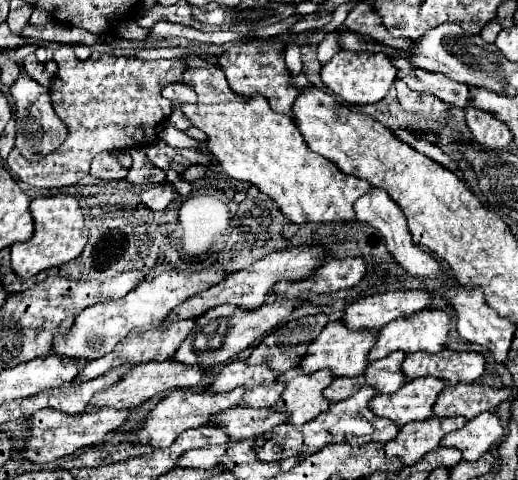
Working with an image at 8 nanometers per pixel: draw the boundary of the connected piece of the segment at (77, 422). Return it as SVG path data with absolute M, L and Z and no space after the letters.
M109 406L89 410L89 412L83 412L83 414L75 414L75 416L59 412L55 408L43 408L43 410L39 410L31 416L31 434L29 434L29 442L25 446L27 450L25 450L23 456L27 460L45 464L45 462L57 460L61 456L73 454L79 448L103 444L107 440L109 432L121 428L129 420L131 414L133 414L133 408L117 410L117 408L109 408Z

